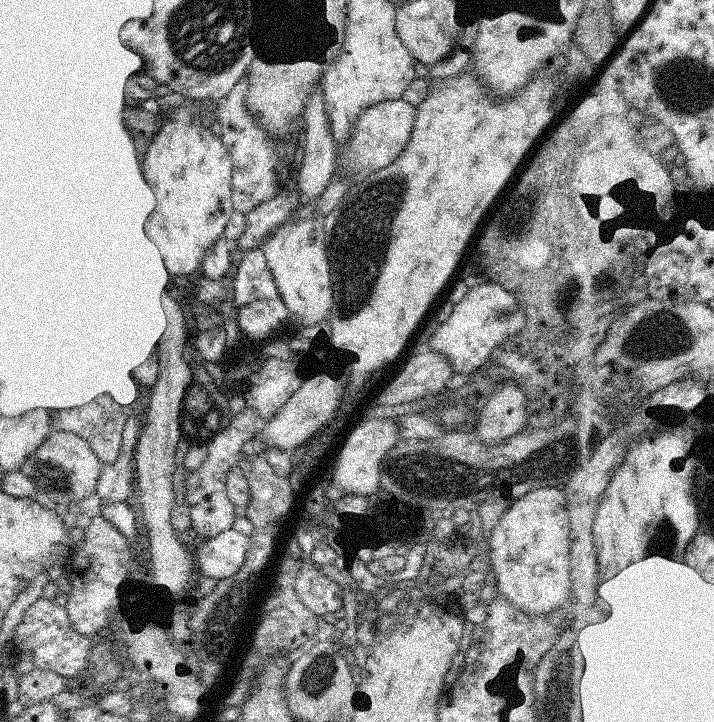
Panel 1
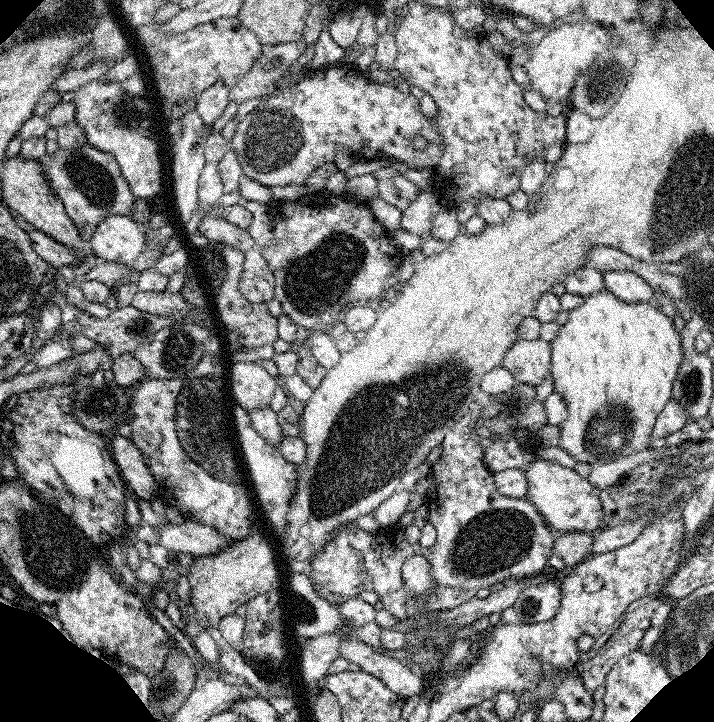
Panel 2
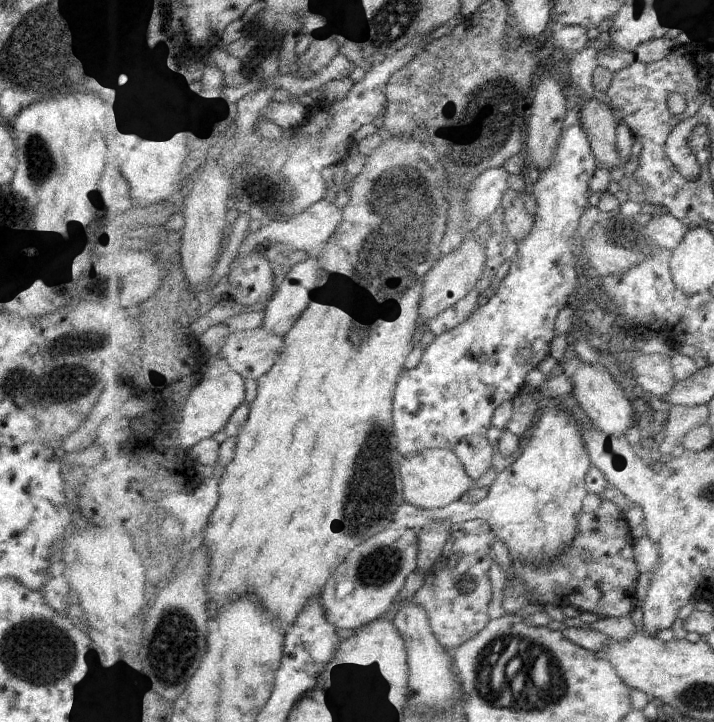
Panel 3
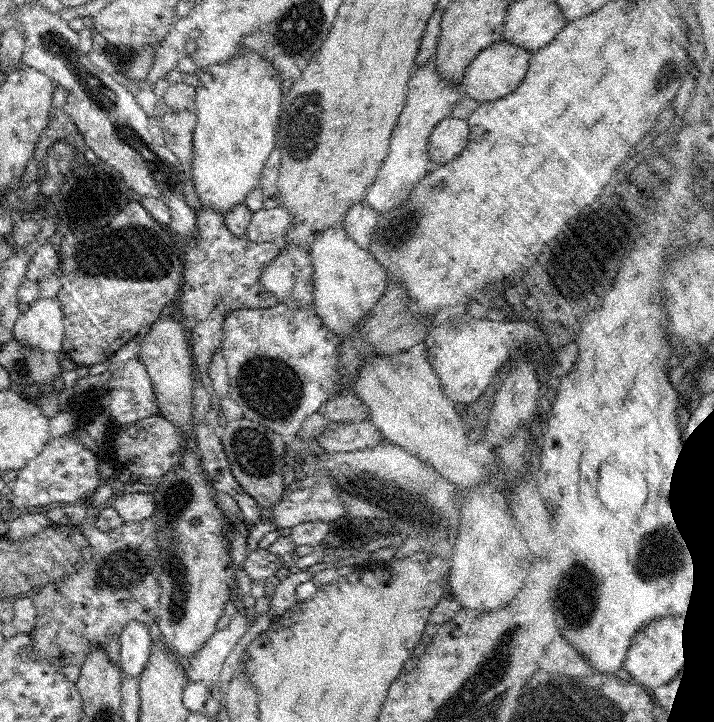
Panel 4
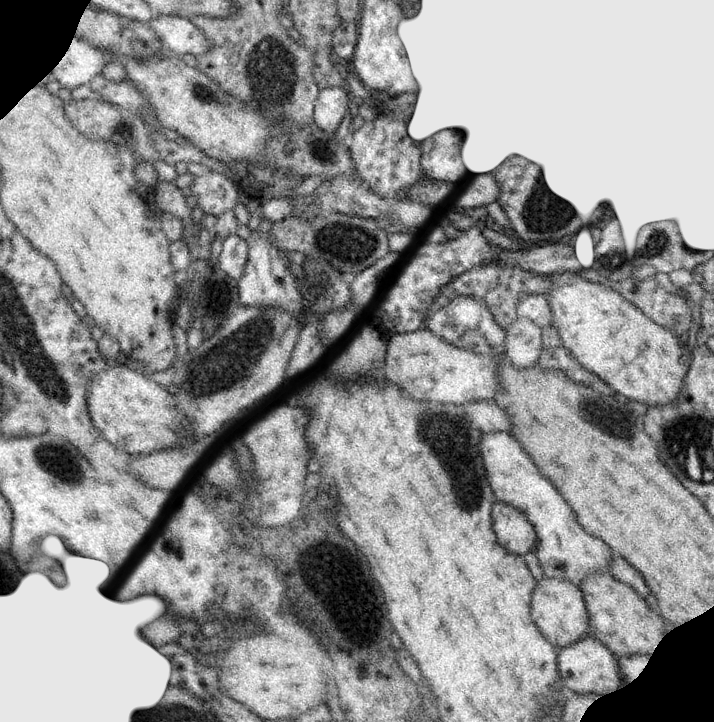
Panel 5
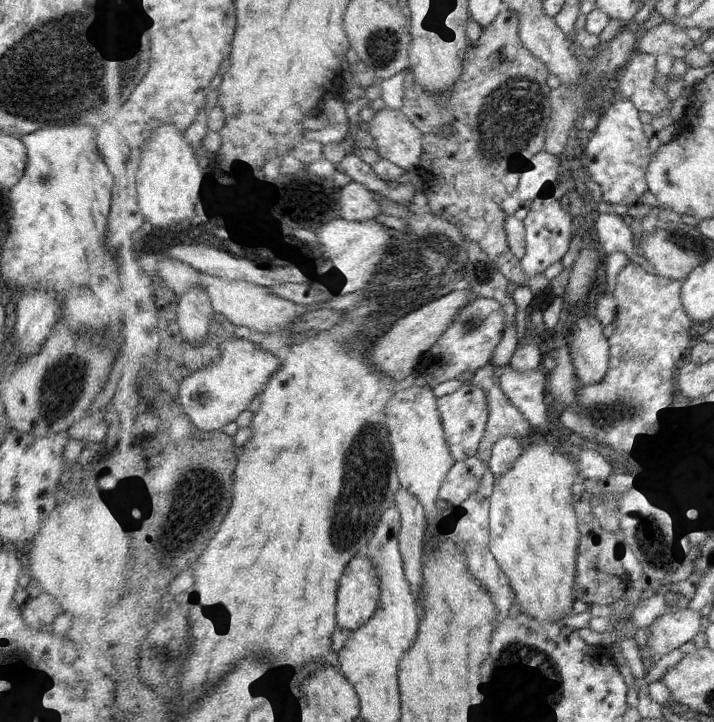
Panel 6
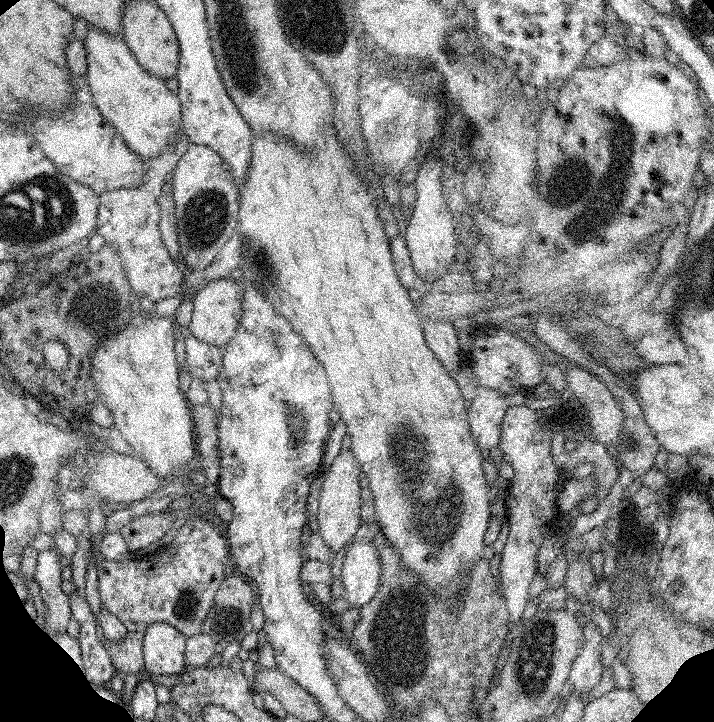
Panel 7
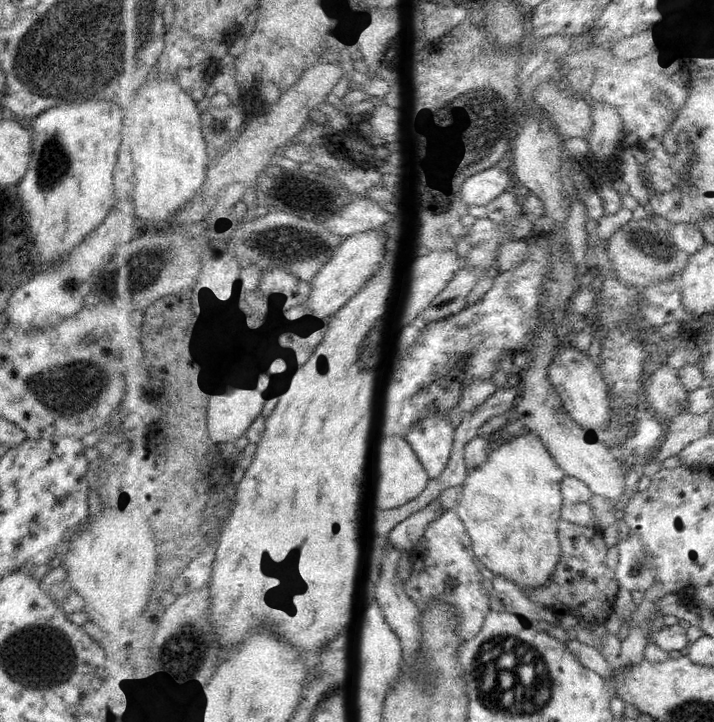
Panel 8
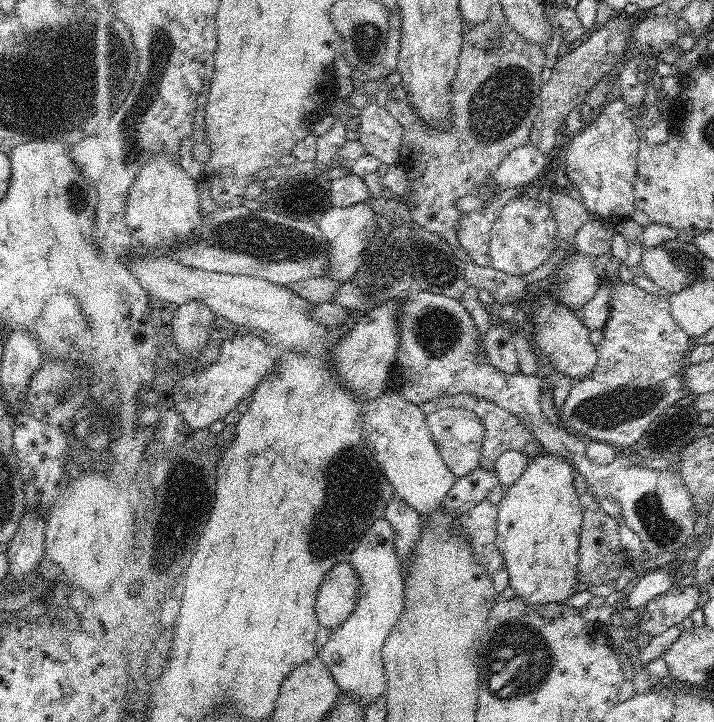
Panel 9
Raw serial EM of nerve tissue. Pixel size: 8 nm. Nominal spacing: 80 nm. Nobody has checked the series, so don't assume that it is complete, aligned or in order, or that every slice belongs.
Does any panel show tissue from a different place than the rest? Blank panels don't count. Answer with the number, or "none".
2

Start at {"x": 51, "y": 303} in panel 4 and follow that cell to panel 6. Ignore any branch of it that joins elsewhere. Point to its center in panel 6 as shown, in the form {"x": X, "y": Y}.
{"x": 706, "y": 294}

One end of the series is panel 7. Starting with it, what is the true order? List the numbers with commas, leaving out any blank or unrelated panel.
7, 3, 8, 1, 6, 9, 5, 4

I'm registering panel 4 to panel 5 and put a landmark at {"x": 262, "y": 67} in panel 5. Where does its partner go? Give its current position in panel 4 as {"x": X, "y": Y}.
{"x": 130, "y": 575}

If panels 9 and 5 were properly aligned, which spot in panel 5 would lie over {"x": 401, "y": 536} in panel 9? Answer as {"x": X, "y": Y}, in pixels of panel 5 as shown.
{"x": 515, "y": 435}

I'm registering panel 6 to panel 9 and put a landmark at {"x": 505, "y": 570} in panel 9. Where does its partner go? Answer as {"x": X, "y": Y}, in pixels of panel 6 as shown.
{"x": 507, "y": 584}

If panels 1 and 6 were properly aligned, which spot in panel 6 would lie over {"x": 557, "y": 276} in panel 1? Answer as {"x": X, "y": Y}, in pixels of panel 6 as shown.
{"x": 154, "y": 448}

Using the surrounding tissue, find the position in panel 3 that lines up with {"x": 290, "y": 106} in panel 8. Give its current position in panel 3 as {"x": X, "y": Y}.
{"x": 279, "y": 99}

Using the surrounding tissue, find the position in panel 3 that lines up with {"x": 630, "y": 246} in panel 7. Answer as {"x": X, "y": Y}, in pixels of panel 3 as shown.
{"x": 70, "y": 301}

